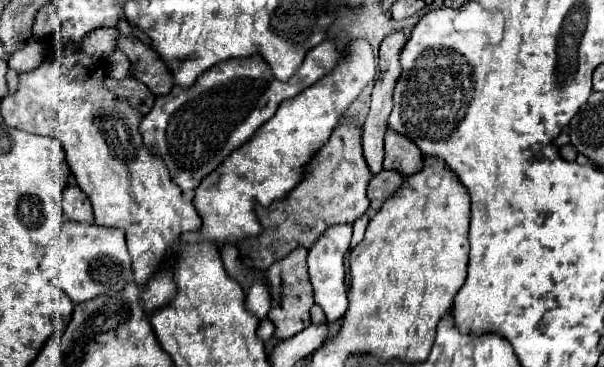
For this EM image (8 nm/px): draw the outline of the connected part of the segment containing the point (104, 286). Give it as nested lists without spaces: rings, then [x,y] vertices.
[[[64,220],[58,236],[46,246],[46,254],[40,262],[40,272],[50,284],[62,288],[74,304],[92,300],[104,292],[120,292],[124,284],[132,280],[132,260],[126,250],[124,232],[98,224]]]

